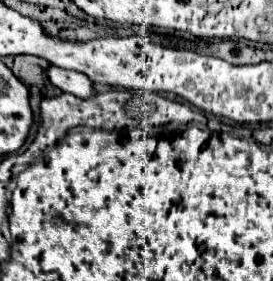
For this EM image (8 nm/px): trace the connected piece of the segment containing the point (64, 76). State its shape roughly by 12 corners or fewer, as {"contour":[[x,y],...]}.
{"contour":[[47,67],[51,85],[81,99],[93,95],[91,79],[61,67]]}

